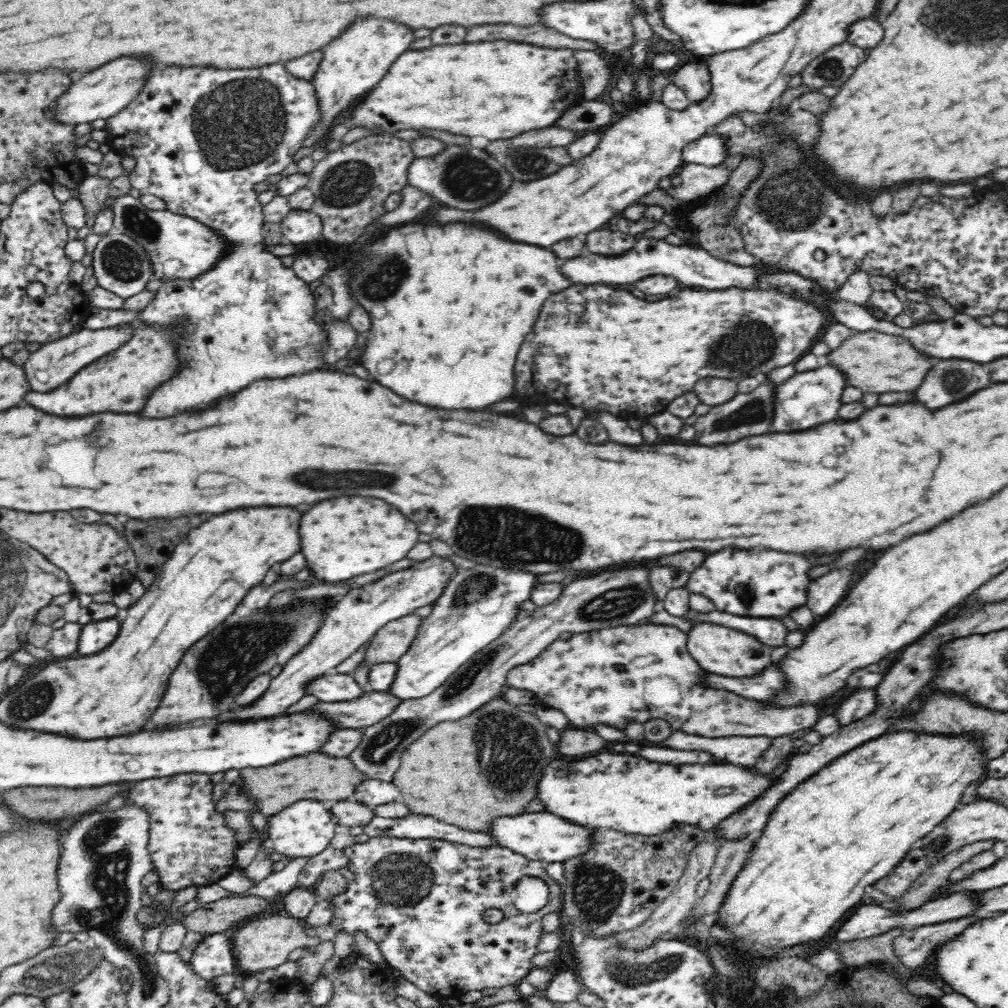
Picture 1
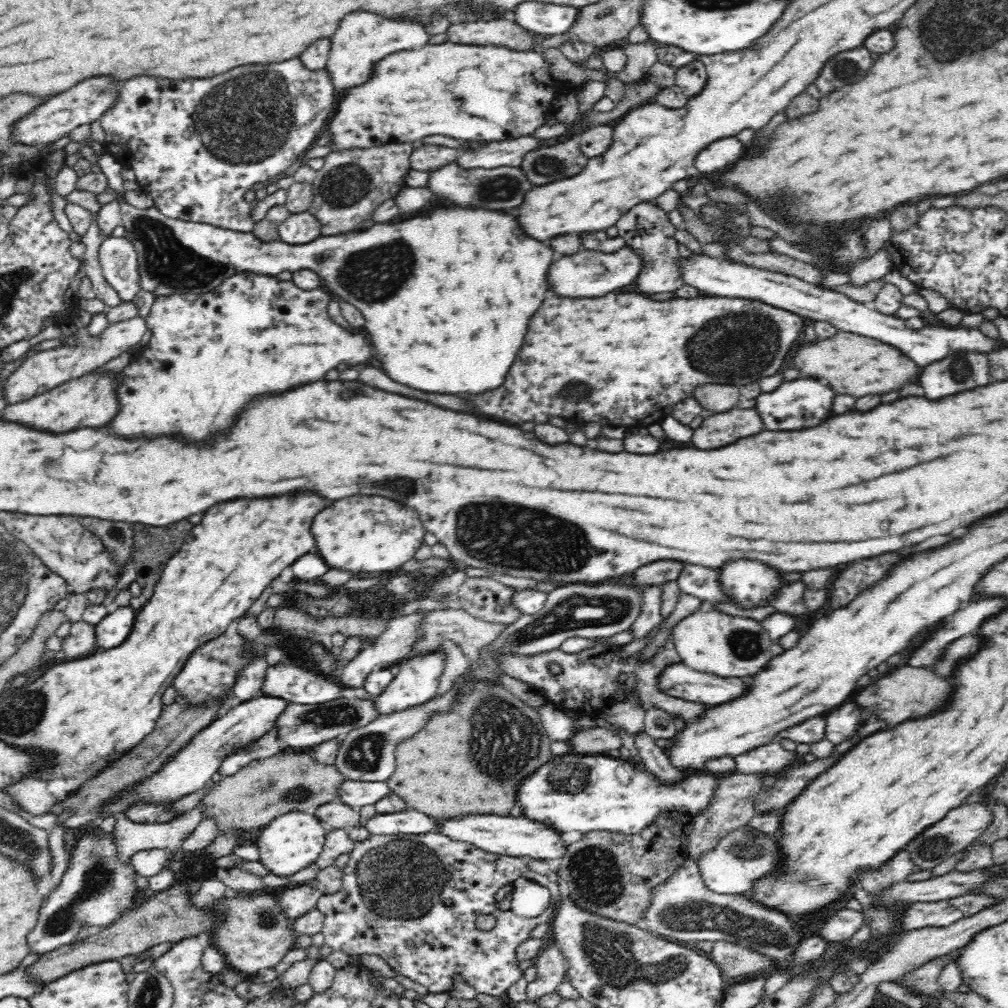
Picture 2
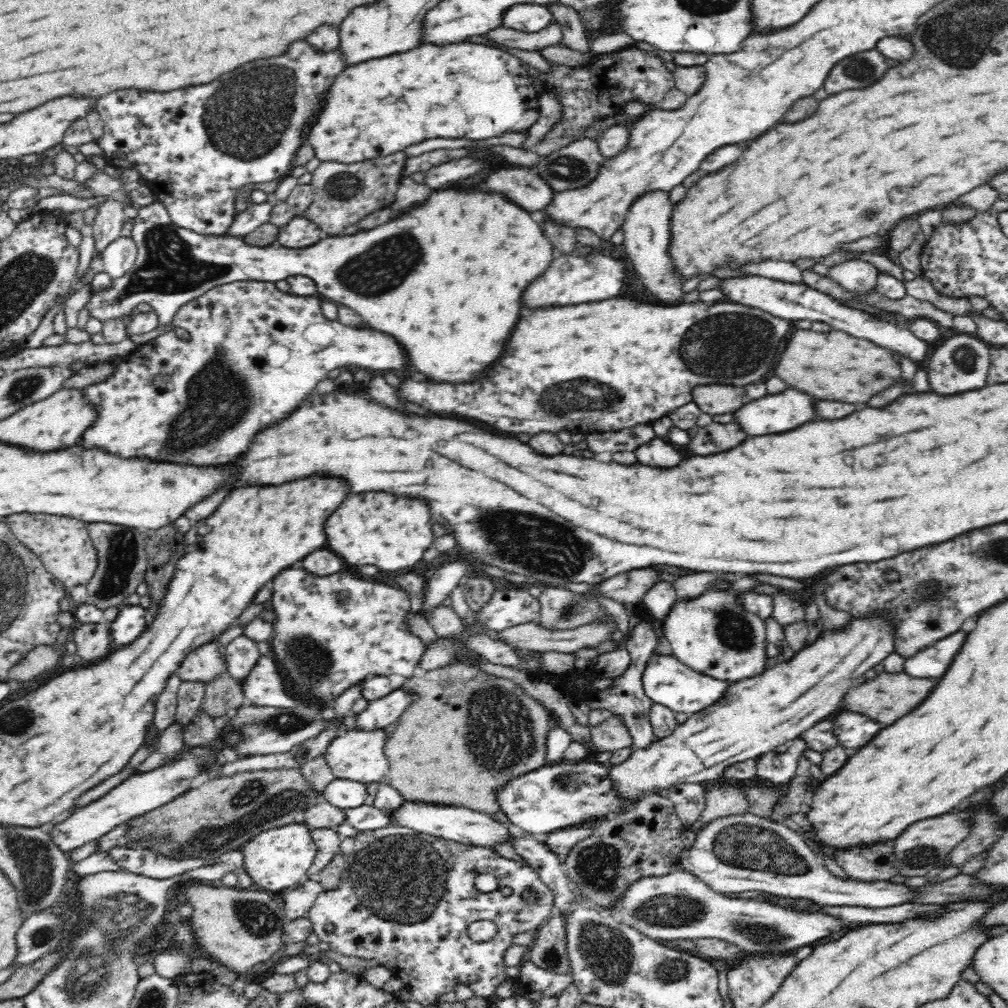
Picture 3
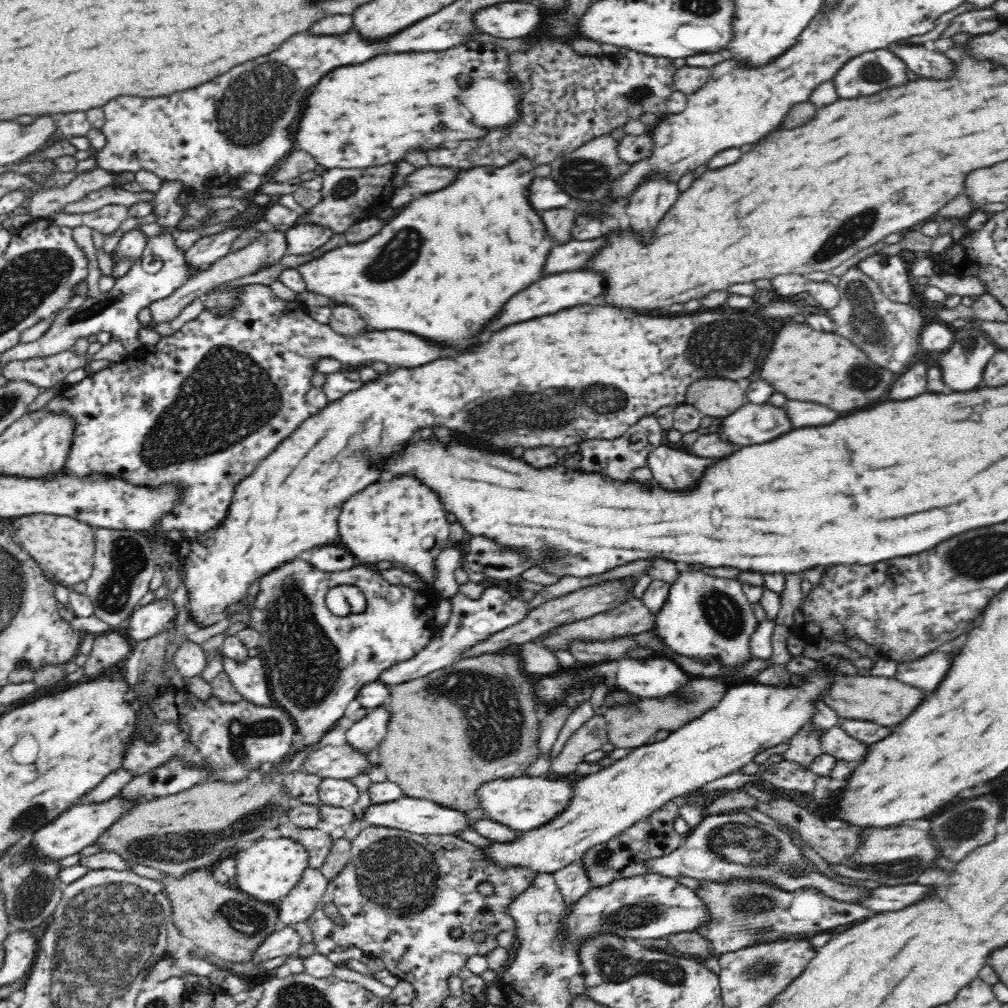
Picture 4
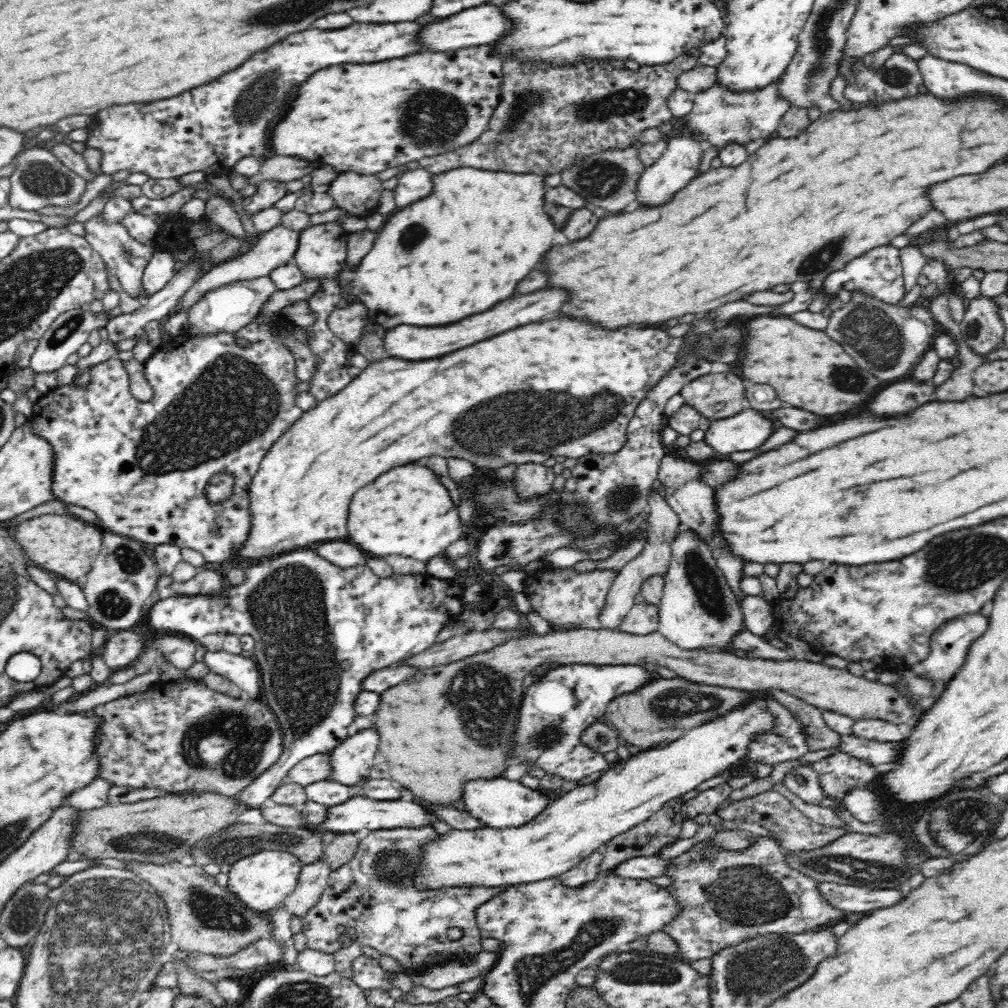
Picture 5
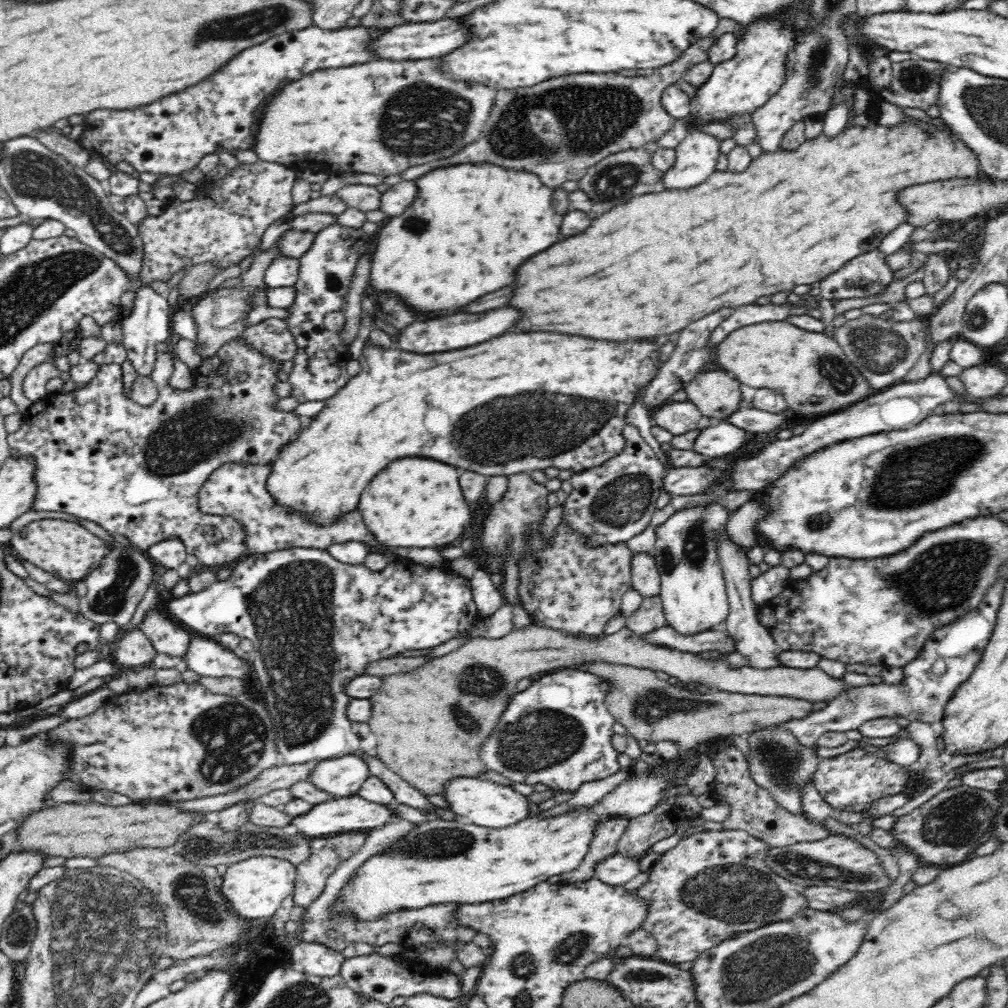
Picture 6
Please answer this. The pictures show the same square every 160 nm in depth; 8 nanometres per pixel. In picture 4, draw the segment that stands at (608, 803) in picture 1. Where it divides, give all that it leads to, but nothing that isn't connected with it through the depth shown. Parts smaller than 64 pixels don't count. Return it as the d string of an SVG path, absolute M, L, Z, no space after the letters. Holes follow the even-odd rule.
M574 774L566 777L548 776L544 778L528 777L526 775L486 782L478 790L480 808L488 819L510 827L515 832L527 832L544 826L556 814L560 814L568 800L572 798L572 784L576 781Z

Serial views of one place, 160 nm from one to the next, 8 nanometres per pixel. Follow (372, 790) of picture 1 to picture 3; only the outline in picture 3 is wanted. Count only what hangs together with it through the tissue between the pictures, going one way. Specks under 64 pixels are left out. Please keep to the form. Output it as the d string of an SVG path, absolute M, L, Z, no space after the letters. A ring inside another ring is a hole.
M335 778L323 790L323 798L332 806L345 809L362 806L366 800L366 786L352 779Z

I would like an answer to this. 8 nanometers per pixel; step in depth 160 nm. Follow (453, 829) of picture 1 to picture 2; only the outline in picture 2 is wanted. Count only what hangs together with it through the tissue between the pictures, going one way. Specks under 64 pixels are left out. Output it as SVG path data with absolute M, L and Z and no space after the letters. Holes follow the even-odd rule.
M416 810L388 814L376 812L364 826L369 834L426 834L436 831L436 822Z

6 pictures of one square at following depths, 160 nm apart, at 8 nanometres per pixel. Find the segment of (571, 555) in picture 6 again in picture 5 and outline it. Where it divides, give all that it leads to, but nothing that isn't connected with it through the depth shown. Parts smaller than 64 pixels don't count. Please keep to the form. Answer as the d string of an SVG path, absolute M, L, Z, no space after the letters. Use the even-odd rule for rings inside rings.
M522 464L514 474L514 490L526 500L534 496L547 496L552 490L554 478L554 472L542 464ZM545 563L545 566L538 570L538 573L525 578L524 593L528 596L531 608L537 612L544 620L547 620L551 628L556 627L572 627L598 630L601 628L600 611L606 604L608 591L611 589L612 583L618 574L618 570L613 568L596 568L590 572L578 572L573 569L573 566L556 568L550 563Z

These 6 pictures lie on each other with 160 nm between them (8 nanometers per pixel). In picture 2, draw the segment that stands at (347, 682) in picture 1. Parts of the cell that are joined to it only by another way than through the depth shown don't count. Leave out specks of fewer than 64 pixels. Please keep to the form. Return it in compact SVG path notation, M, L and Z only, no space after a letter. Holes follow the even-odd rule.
M284 660L269 665L260 686L260 695L280 698L288 703L322 704L353 696L354 690L342 687L328 676Z

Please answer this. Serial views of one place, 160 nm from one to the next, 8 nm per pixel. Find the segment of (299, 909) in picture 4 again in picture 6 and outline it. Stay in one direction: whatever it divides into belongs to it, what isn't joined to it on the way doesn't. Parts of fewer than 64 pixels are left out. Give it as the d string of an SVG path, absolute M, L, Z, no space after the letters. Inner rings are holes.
M330 842L320 850L312 852L296 867L294 905L303 908L312 905L312 902L320 897L328 878L342 861Z

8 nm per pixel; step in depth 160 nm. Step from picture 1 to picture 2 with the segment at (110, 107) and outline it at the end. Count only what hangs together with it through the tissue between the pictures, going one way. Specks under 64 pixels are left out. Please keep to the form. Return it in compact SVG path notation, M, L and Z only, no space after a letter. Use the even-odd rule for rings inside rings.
M88 78L88 80L72 86L72 90L65 90L46 99L12 126L10 141L30 147L48 146L64 136L68 136L78 126L90 125L95 120L99 120L100 116L116 102L119 85L110 78Z

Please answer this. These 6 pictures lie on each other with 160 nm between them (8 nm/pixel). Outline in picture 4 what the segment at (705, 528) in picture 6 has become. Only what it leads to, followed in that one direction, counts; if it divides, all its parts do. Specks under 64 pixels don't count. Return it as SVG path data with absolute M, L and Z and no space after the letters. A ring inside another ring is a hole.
M685 565L684 568L679 570L676 582L670 584L666 602L655 614L654 630L666 645L682 656L719 658L725 666L736 670L736 667L734 667L736 664L742 664L749 657L752 657L748 644L759 622L752 612L750 604L742 591L742 587L740 587L740 581L716 578L705 573L700 566Z

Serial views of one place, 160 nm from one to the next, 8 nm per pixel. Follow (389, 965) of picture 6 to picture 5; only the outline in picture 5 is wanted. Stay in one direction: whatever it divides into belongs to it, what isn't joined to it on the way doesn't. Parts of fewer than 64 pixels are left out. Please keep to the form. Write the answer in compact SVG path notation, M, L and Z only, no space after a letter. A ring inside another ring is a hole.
M367 954L361 955L352 962L352 981L358 987L369 991L372 989L388 992L392 990L394 972L384 969L378 960Z

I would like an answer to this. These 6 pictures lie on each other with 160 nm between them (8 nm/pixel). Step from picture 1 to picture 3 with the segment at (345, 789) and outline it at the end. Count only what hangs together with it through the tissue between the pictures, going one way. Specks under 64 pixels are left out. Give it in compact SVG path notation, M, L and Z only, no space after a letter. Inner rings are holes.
M276 769L241 772L232 776L209 779L200 787L184 791L182 794L124 823L125 846L137 845L150 849L156 855L176 859L212 859L222 856L229 850L240 850L244 844L254 838L260 832L276 827L294 823L294 818L302 816L302 812L310 806L320 803L323 793L314 791L308 787L306 779L302 777L300 769Z

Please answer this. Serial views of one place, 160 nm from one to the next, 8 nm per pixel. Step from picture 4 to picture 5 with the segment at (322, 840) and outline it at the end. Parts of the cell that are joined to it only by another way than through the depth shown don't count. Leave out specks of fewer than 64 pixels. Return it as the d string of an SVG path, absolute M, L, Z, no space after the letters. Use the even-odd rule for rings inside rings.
M234 823L228 824L218 836L208 836L192 844L188 852L191 854L194 864L204 866L204 864L217 863L232 864L234 860L246 858L248 855L256 854L258 851L275 850L288 851L296 858L300 859L303 865L312 864L318 858L324 856L325 849L322 847L322 832L313 830L310 827L281 827L272 823L252 824L252 823Z

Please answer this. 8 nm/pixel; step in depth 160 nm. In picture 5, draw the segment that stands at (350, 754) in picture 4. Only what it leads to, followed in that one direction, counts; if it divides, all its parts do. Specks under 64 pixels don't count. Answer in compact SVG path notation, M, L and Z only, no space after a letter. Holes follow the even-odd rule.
M315 754L298 762L292 770L284 776L282 782L300 784L303 787L313 782L324 780L330 776L330 754Z

